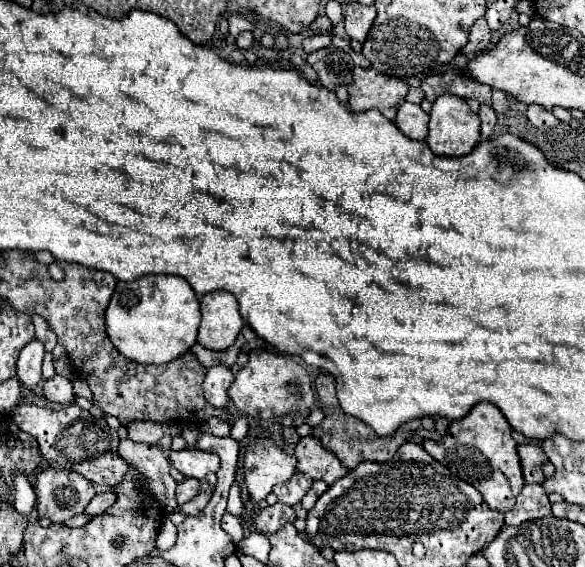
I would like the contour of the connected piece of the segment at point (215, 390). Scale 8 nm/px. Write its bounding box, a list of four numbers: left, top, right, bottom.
[203,366,235,408]

